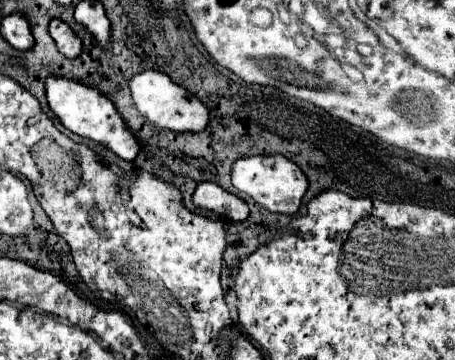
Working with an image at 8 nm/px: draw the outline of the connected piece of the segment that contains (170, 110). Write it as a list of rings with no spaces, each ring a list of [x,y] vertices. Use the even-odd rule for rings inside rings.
[[[148,70],[148,72],[136,74],[130,80],[130,92],[132,92],[132,100],[136,104],[138,114],[144,116],[156,128],[166,128],[170,132],[180,134],[180,132],[202,132],[208,124],[206,106],[194,96],[188,96],[188,92],[182,86],[174,84],[162,72]]]

